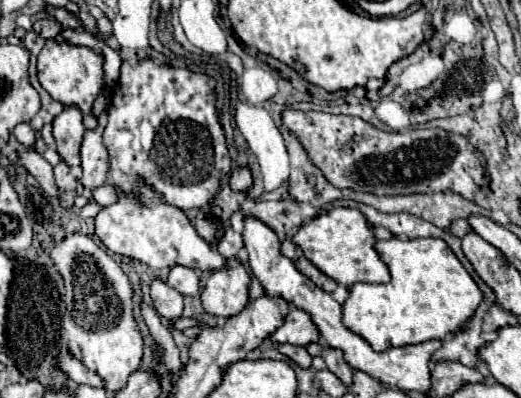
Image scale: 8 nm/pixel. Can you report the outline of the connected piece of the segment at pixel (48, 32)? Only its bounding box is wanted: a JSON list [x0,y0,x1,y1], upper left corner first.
[33,18,61,40]

